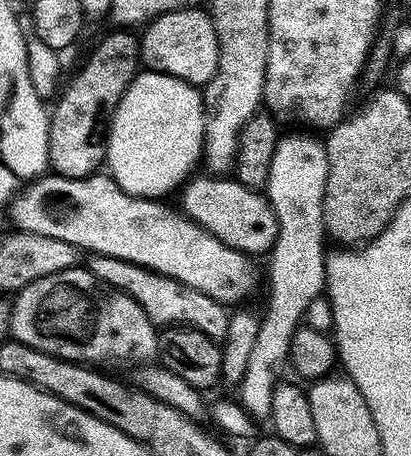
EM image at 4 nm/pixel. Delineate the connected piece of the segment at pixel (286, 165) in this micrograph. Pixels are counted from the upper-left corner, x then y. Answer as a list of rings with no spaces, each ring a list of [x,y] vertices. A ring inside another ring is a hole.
[[[291,131],[295,133],[289,133],[287,135],[282,134],[276,143],[275,151],[273,153],[273,160],[270,163],[269,169],[269,179],[266,181],[264,185],[264,194],[268,199],[272,209],[276,213],[276,218],[278,219],[278,237],[276,239],[276,243],[271,249],[268,259],[269,260],[269,295],[267,297],[267,305],[265,307],[265,313],[262,312],[260,316],[260,323],[258,327],[257,338],[255,339],[255,344],[253,346],[253,350],[251,354],[249,354],[249,361],[247,363],[247,369],[245,369],[245,373],[241,382],[239,382],[237,386],[237,399],[244,410],[248,414],[252,416],[252,418],[260,419],[259,417],[263,417],[263,419],[268,418],[271,413],[272,407],[272,391],[274,391],[275,386],[278,385],[280,377],[279,375],[282,373],[284,367],[287,367],[290,351],[291,351],[291,343],[292,337],[296,332],[297,328],[300,327],[302,321],[304,320],[304,315],[307,311],[307,308],[311,303],[313,303],[314,299],[322,296],[324,289],[326,288],[326,254],[327,247],[325,247],[325,243],[327,244],[327,236],[326,229],[324,227],[324,191],[325,191],[325,183],[328,181],[328,151],[326,144],[319,138],[319,140],[315,137],[314,134],[305,132],[305,131]]]

